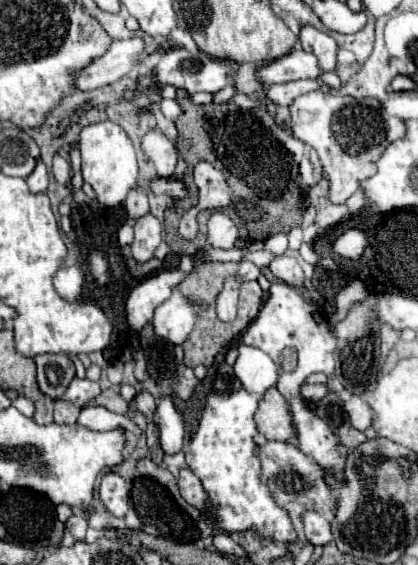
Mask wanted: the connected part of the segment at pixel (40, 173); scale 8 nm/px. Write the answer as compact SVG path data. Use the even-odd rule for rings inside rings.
M39 160L37 166L35 166L35 170L27 176L27 184L29 184L31 192L47 192L47 182L49 182L47 168L45 168L43 160Z

